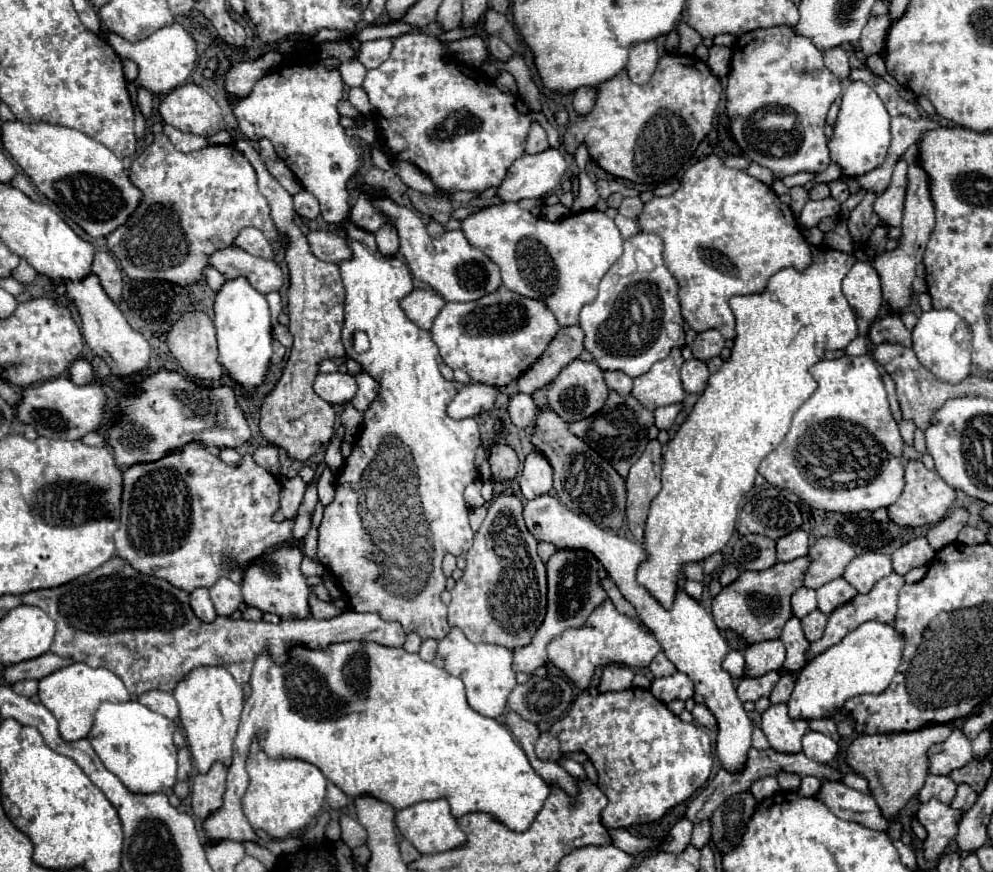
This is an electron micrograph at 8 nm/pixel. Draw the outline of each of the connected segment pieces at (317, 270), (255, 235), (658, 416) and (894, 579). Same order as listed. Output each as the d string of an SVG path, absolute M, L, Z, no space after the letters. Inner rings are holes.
M237 140L235 148L255 168L259 192L267 198L267 202L271 206L271 216L273 216L279 232L289 238L289 248L285 250L285 262L287 262L289 276L291 276L291 286L287 292L287 298L289 298L287 310L289 310L289 318L291 318L289 330L295 338L295 344L291 348L291 356L287 360L283 376L279 378L275 388L265 396L265 400L261 404L259 428L267 442L283 448L289 458L305 462L321 448L323 442L329 442L333 436L335 412L333 412L331 404L327 404L313 392L313 380L317 376L317 368L319 368L321 360L345 358L345 348L341 344L341 330L345 324L345 314L343 314L345 288L343 288L343 282L339 276L339 266L321 262L311 254L305 234L293 222L293 214L295 214L293 198L269 174L259 152L253 148L253 144L249 140Z
M245 228L245 230L241 230L241 232L237 234L237 238L233 240L233 246L249 252L251 256L273 258L271 244L265 240L265 236L263 236L257 228Z
M682 403L657 408L654 411L655 426L659 430L668 430L682 408Z
M893 572L893 574L885 576L883 580L879 580L879 582L869 590L869 594L857 594L857 596L851 598L849 602L837 606L837 608L831 612L829 620L827 620L827 628L825 628L823 638L821 638L819 642L813 642L813 644L811 644L807 658L813 658L815 654L827 650L829 646L841 642L851 630L855 630L855 628L857 628L859 624L863 624L863 622L877 620L887 624L894 624L895 612L897 612L897 594L899 594L899 590L901 590L903 584L905 584L903 576L899 576L897 572Z

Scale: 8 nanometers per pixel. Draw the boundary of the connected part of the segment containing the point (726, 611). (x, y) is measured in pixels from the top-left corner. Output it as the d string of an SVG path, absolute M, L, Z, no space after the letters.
M795 558L791 562L777 562L773 568L763 572L745 570L739 574L735 582L725 586L713 598L713 620L719 630L733 630L743 636L749 644L761 640L779 638L785 622L793 616L789 598L791 594L803 586L803 574L809 566L809 558Z

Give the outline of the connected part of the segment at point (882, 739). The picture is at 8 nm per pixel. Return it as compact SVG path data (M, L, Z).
M951 724L927 726L923 730L901 732L901 734L873 734L873 736L865 734L853 740L853 744L847 750L845 762L855 774L863 776L869 782L869 792L875 798L881 814L885 814L887 822L893 822L907 804L907 800L915 796L925 784L925 778L929 774L927 756L925 756L927 748L937 742L943 742L949 734L951 734Z

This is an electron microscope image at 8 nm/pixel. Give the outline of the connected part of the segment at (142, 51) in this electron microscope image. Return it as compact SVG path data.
M173 22L171 26L163 26L161 30L157 30L149 38L145 38L141 42L133 42L133 44L129 44L127 40L123 40L117 34L107 32L107 42L113 46L113 50L121 58L129 58L129 60L133 60L139 66L139 76L137 76L137 80L133 84L135 86L145 86L153 94L171 92L173 88L185 84L187 78L191 76L191 72L195 70L197 42L191 36L191 32L179 22Z

